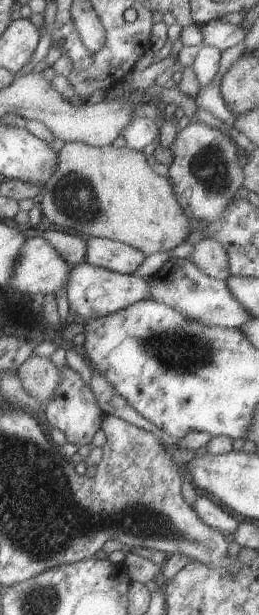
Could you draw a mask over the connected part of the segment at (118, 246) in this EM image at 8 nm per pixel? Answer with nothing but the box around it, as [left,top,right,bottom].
[87,237,146,274]

